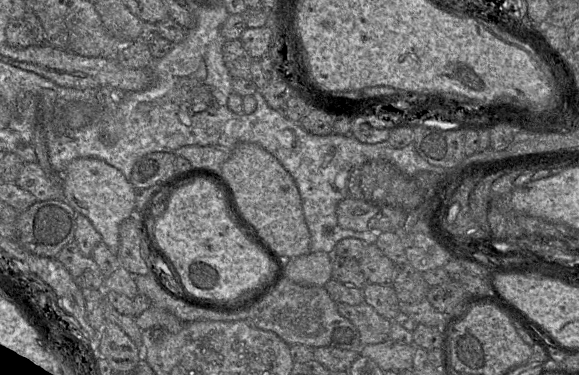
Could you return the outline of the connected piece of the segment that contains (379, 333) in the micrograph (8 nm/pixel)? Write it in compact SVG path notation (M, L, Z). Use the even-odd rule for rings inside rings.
M366 302L356 305L337 303L337 309L356 326L362 346L389 340L393 320L379 314Z

